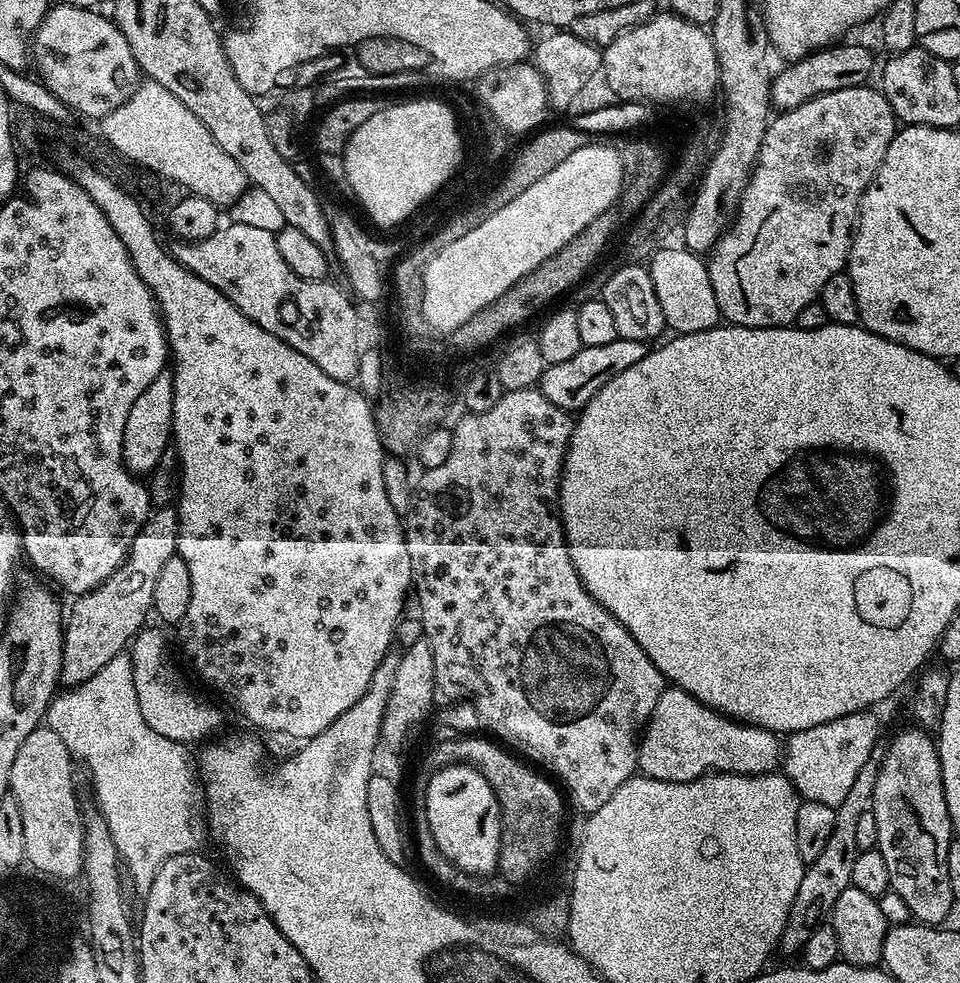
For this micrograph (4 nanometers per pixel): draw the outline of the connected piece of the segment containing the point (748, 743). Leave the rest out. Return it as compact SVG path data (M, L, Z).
M675 686L665 687L638 741L639 771L662 782L690 782L714 772L762 776L777 771L781 760L782 740L777 733L723 716Z

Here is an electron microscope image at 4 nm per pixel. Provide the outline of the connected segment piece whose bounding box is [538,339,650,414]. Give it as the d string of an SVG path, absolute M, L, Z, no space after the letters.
M619 339L606 342L606 346L589 348L581 346L578 354L574 354L574 358L547 365L538 387L542 394L546 394L546 398L550 398L550 402L554 402L554 406L558 406L566 413L576 414L587 406L590 398L598 394L598 390L602 390L602 386L606 386L606 382L610 382L610 378L622 374L622 370L630 370L634 362L642 362L648 351L650 351L649 345L643 340Z

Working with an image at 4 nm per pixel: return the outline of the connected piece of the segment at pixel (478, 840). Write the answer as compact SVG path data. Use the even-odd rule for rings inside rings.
M468 764L446 765L438 770L430 778L425 790L425 810L426 818L430 822L430 834L434 834L434 842L438 842L438 850L455 868L460 868L473 878L484 878L487 872L495 873L500 862L500 807L496 801L494 790L490 786L490 782L486 782L486 778L482 778L482 774L478 774L478 770L474 770Z

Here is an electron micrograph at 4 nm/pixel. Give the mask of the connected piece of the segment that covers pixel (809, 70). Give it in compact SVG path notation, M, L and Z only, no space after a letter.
M840 42L837 43L835 46L829 46L826 48L819 49L809 55L801 56L799 60L793 60L791 63L789 63L787 66L789 68L784 68L781 70L779 69L778 75L773 79L772 82L772 99L771 103L773 105L777 104L777 109L780 110L787 110L789 108L797 108L798 106L802 106L804 103L806 103L807 100L813 100L816 96L821 96L822 94L830 94L834 90L846 90L847 88L859 88L861 86L867 85L869 83L868 75L872 72L872 52L868 48L863 48L860 44L844 44L848 42Z

